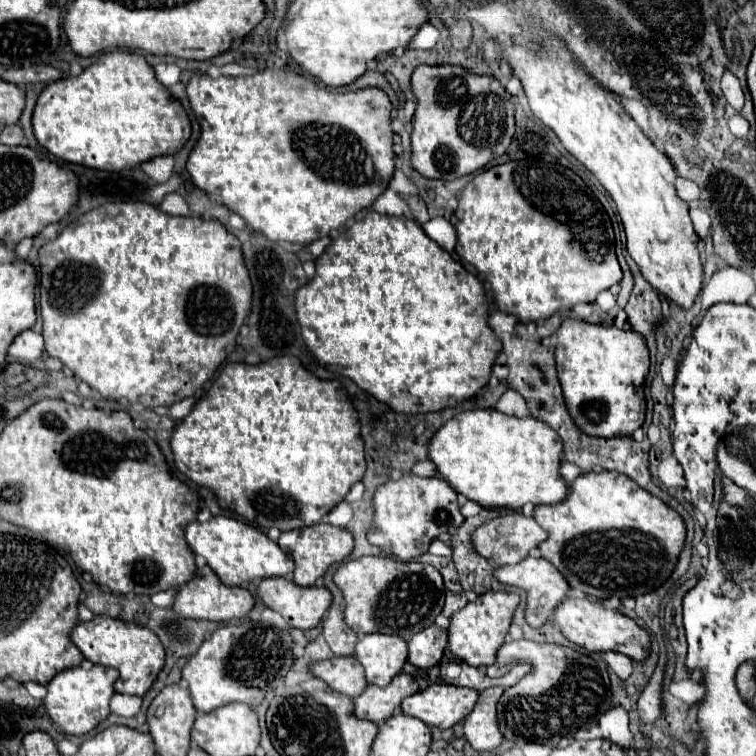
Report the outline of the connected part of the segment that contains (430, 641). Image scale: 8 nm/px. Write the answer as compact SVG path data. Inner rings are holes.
M433 623L431 627L419 631L409 641L409 663L413 663L419 669L435 667L439 665L445 647L447 647L447 629Z

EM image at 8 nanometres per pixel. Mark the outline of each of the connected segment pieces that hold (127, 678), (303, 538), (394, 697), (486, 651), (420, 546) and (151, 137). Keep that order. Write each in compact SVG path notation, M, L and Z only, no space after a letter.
M97 615L87 623L79 623L71 631L71 639L81 649L85 659L89 659L91 663L115 667L119 671L119 679L115 683L117 693L143 697L165 665L165 651L161 647L161 641L147 627L141 627L137 623L117 621L109 615Z
M317 523L317 525L311 525L311 527L297 529L297 531L285 531L285 533L281 533L277 543L281 545L283 551L289 551L293 561L295 561L293 581L297 585L315 585L317 579L323 577L333 563L347 559L353 551L353 545L355 545L349 529L333 527L329 523Z
M399 673L387 687L369 685L355 699L355 715L361 719L369 719L375 723L383 723L389 719L401 705L401 701L419 691L419 683L415 677L407 673Z
M489 591L481 595L477 601L467 603L461 611L451 617L449 625L449 649L465 663L473 667L489 667L495 663L497 651L509 635L509 627L513 623L513 613L519 605L521 597L517 593L505 591Z
M405 473L397 481L387 481L377 487L373 497L375 507L375 529L369 531L369 543L379 547L393 547L397 559L407 561L427 553L433 539L447 535L451 527L461 527L465 517L459 511L459 495L451 489L451 485L439 477L417 477L413 473Z
M111 51L103 53L81 75L69 75L43 89L33 111L33 131L37 141L63 161L101 171L121 171L159 155L175 155L191 137L191 121L181 103L157 81L153 67L141 53Z

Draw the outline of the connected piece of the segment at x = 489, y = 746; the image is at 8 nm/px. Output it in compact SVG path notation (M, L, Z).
M503 687L485 689L473 713L465 719L465 739L479 753L489 753L503 743L503 735L497 723L497 699L503 695Z

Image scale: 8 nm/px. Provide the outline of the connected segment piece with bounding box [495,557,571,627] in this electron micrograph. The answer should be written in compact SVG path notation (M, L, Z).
M527 557L517 565L499 567L499 569L495 569L495 577L497 577L497 581L501 581L505 585L515 585L515 587L521 587L527 591L525 617L531 627L543 627L549 621L549 617L553 615L553 611L557 609L557 603L561 603L571 589L567 579L563 579L563 575L553 567L553 563L549 563L543 557Z

